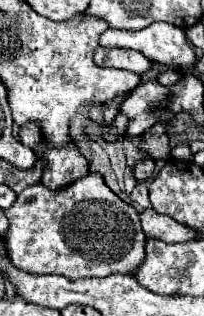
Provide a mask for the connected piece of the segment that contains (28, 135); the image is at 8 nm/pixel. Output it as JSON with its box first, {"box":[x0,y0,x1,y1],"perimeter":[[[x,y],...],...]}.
{"box":[20,122,42,148],"perimeter":[[[34,122],[20,128],[20,138],[22,138],[22,144],[26,144],[28,148],[36,148],[38,144],[42,144],[42,134]]]}

